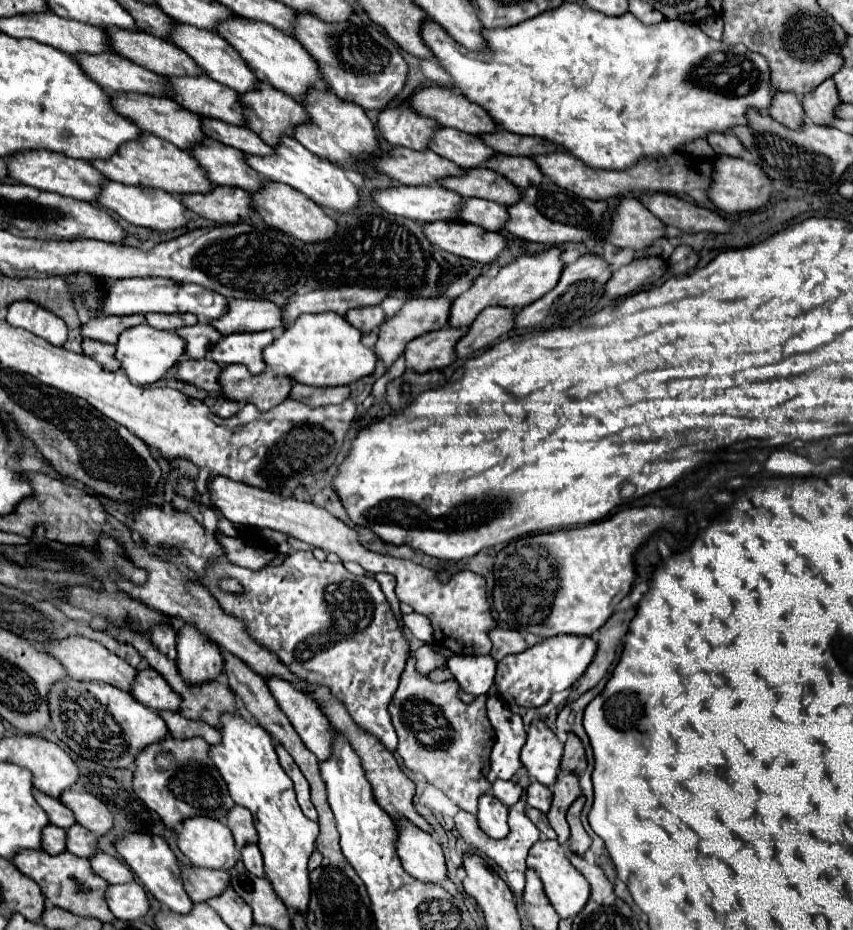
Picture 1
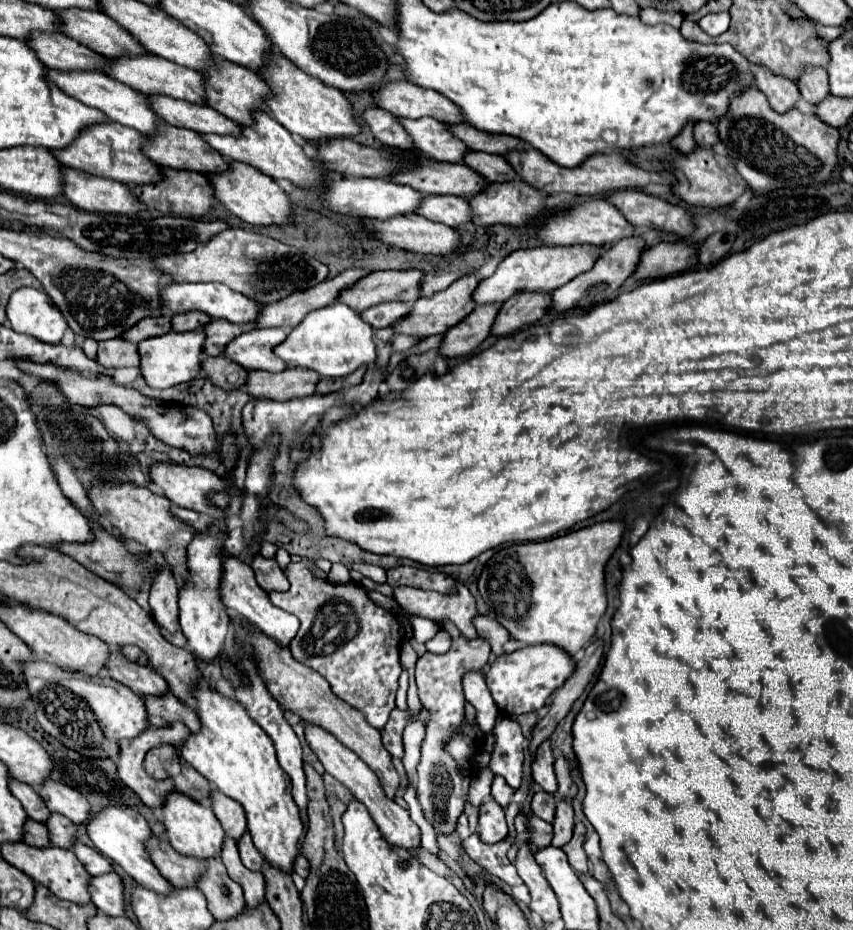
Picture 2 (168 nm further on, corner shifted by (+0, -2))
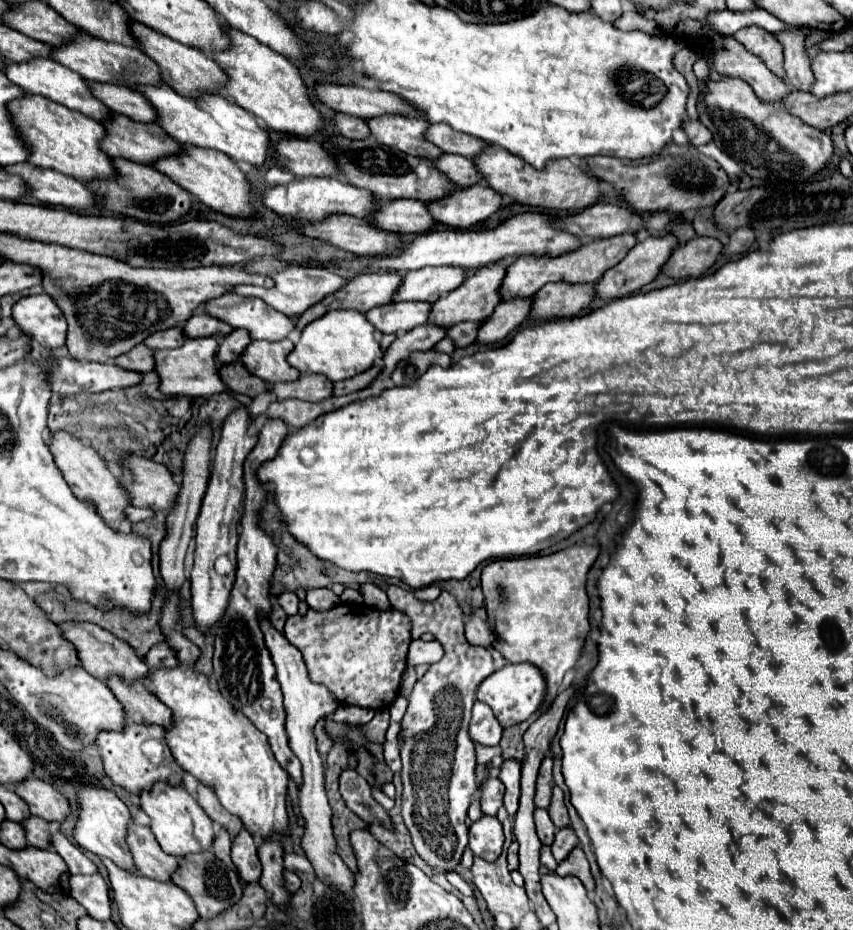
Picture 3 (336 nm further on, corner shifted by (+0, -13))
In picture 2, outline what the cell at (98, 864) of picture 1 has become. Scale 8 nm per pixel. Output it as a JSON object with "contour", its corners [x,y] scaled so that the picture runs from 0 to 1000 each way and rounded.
{"contour":[[[87,904],[84,915],[91,922],[91,926],[101,932],[101,937],[106,941],[117,941],[117,939],[131,937],[131,930],[127,928],[127,924],[120,917],[115,917],[113,913],[108,913],[108,911],[103,911],[103,909],[94,906],[94,904]]]}

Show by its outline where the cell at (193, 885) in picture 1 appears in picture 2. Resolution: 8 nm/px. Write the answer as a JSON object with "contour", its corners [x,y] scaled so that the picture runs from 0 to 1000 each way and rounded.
{"contour":[[[176,898],[176,902],[169,909],[171,909],[171,915],[176,917],[176,924],[183,930],[183,934],[206,956],[227,954],[227,947],[232,947],[232,943],[242,934],[242,926],[234,926],[230,922],[218,922],[218,919],[204,915],[197,904],[190,904],[183,898]]]}

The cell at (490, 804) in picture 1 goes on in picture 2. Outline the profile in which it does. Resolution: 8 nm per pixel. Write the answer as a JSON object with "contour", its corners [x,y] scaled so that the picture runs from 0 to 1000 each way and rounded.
{"contour":[[[570,861],[563,866],[560,898],[567,906],[584,906],[593,900],[596,889],[591,881],[591,870],[581,861]]]}

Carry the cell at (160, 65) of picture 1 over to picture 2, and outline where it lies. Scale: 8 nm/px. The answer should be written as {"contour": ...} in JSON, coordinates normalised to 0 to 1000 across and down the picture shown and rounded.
{"contour":[[[70,10],[66,12],[73,23],[73,35],[82,42],[110,53],[113,57],[129,59],[164,59],[171,57],[152,35],[120,12],[106,10]]]}

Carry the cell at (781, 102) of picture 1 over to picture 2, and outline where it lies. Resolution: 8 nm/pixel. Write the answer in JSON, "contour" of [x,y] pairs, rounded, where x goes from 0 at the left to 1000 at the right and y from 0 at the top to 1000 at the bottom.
{"contour":[[[893,70],[884,72],[884,89],[900,104],[903,115],[912,122],[921,122],[924,117],[928,117],[938,102],[933,87],[917,81],[907,81],[900,72]]]}

